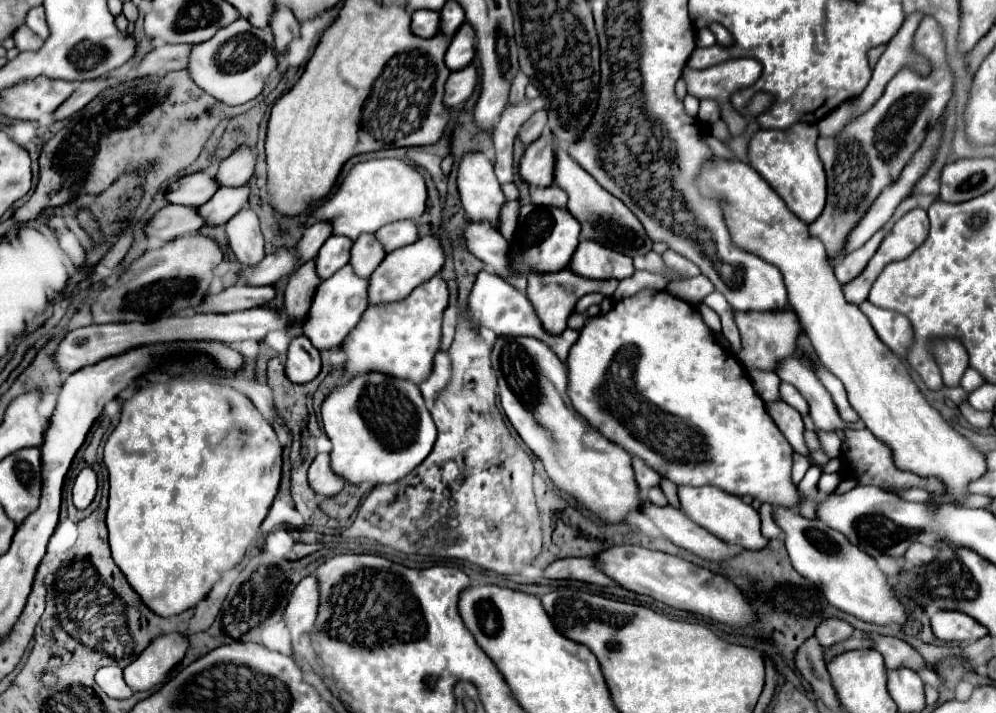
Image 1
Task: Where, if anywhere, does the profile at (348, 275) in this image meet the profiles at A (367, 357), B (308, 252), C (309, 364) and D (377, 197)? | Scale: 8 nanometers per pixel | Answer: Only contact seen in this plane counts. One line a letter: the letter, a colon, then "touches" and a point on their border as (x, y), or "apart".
A: touches (356, 326)
B: apart
C: touches (311, 342)
D: apart

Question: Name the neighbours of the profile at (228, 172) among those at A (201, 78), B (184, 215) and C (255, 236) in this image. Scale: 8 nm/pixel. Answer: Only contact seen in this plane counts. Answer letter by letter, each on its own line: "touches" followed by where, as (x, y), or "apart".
A: apart
B: apart
C: apart

